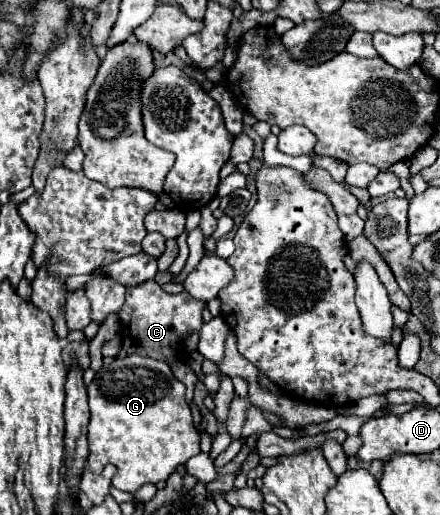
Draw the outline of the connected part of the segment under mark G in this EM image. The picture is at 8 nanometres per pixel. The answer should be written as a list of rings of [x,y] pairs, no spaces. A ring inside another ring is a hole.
[[[131,354],[131,356],[125,356],[121,360],[113,360],[111,364],[103,366],[101,370],[95,372],[95,378],[93,382],[89,384],[87,388],[89,392],[89,410],[91,410],[91,422],[89,422],[89,458],[87,458],[87,468],[89,470],[95,470],[95,474],[99,470],[103,470],[103,466],[107,464],[115,464],[117,466],[117,474],[113,478],[113,486],[119,488],[119,490],[125,490],[125,492],[135,492],[139,490],[143,484],[147,482],[161,482],[161,480],[167,480],[169,474],[173,474],[173,470],[179,466],[179,464],[185,464],[191,456],[199,454],[201,448],[199,448],[199,434],[195,430],[195,424],[193,424],[193,416],[191,416],[191,408],[187,406],[185,402],[185,386],[183,382],[179,382],[171,368],[165,364],[165,362],[159,362],[159,360],[153,360],[153,358],[145,358],[145,356],[137,356],[137,354]]]

